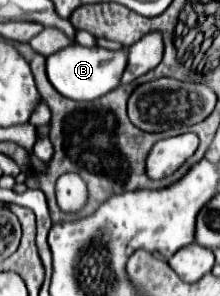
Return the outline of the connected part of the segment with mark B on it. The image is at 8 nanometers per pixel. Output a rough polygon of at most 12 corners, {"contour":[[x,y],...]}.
{"contour":[[66,46],[46,60],[70,100],[96,100],[120,84],[126,48]]}

